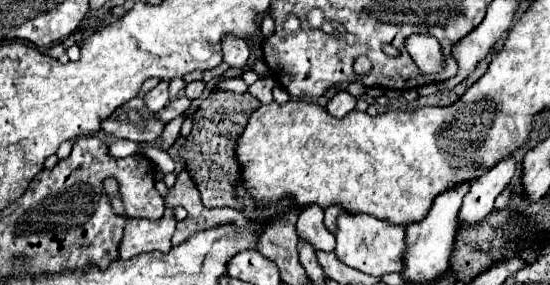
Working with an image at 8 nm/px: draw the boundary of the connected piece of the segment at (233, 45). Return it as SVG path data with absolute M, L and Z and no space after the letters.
M226 38L224 40L224 62L232 68L242 68L250 56L250 48L240 38Z

